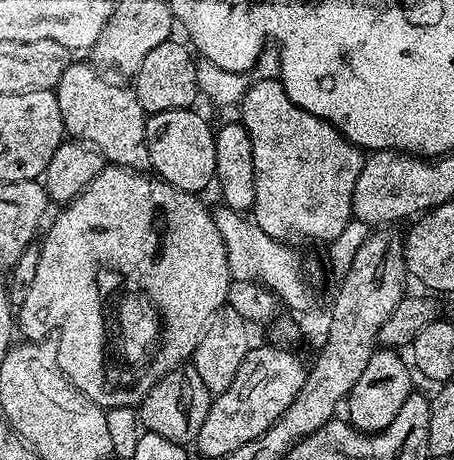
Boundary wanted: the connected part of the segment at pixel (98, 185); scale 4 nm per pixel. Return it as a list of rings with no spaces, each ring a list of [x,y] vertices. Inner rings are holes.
[[[105,166],[101,170],[101,174],[97,174],[97,178],[93,178],[93,182],[89,184],[83,193],[60,211],[63,213],[52,222],[51,229],[48,230],[43,244],[38,245],[40,262],[37,265],[37,275],[34,277],[29,294],[26,295],[25,304],[17,308],[18,323],[22,325],[25,322],[33,322],[38,316],[44,316],[45,319],[52,320],[54,324],[62,326],[63,336],[57,341],[57,362],[61,366],[61,370],[67,375],[69,382],[77,391],[82,392],[84,396],[88,396],[94,404],[100,404],[104,410],[135,406],[135,396],[131,396],[131,392],[122,392],[120,396],[99,396],[99,392],[103,392],[103,364],[99,364],[99,344],[103,344],[103,323],[99,320],[99,292],[95,292],[95,280],[97,278],[108,274],[118,274],[125,278],[139,280],[139,284],[143,284],[143,288],[147,288],[147,292],[151,292],[151,296],[155,296],[155,300],[159,300],[159,305],[165,309],[167,315],[167,340],[163,340],[163,349],[157,353],[155,368],[151,371],[151,376],[156,376],[158,379],[161,379],[165,374],[169,374],[174,368],[184,367],[194,357],[197,342],[201,342],[201,338],[207,329],[207,323],[213,318],[213,314],[218,308],[224,307],[228,303],[233,281],[229,270],[229,258],[225,250],[225,242],[221,242],[221,230],[217,230],[217,226],[213,222],[211,208],[208,205],[203,205],[199,200],[202,199],[196,193],[177,190],[154,175],[144,174],[134,168]]]

